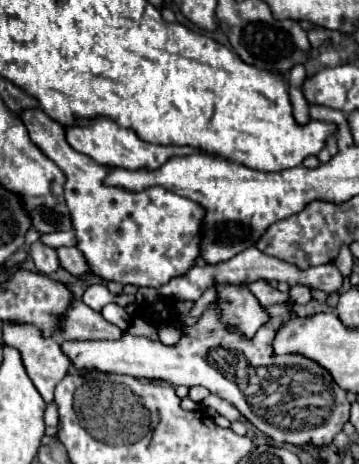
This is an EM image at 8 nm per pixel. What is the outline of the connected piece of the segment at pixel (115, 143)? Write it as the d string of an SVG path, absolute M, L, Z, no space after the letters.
M96 117L92 119L92 123L88 125L80 125L74 123L70 127L64 127L66 131L66 141L68 145L78 151L84 153L88 157L92 157L96 163L100 165L110 165L110 167L124 167L124 169L158 169L160 165L164 165L170 157L174 155L190 155L190 153L200 153L198 149L190 149L190 147L166 147L166 145L154 145L154 143L146 143L140 137L136 137L136 133L132 129L126 127L118 127L112 119L108 117Z

